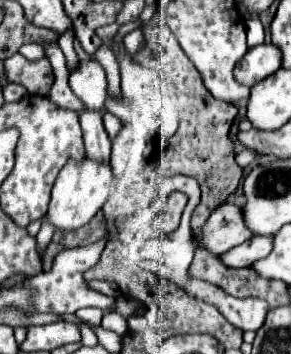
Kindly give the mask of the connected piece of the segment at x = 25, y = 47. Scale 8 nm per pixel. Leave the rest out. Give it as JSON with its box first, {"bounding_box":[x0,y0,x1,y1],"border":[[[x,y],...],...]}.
{"bounding_box":[20,42,44,60],"border":[[[28,42],[28,44],[22,44],[22,46],[20,46],[20,54],[22,54],[24,58],[28,58],[28,60],[38,60],[40,56],[44,56],[44,50],[42,50],[40,46]]]}

